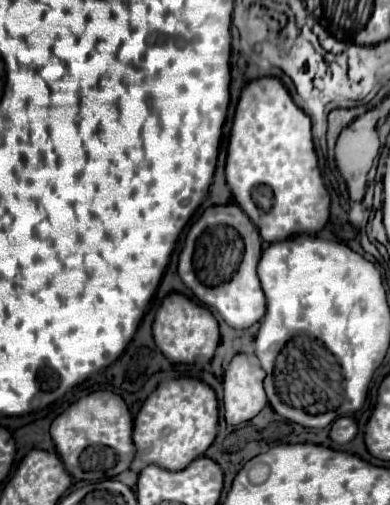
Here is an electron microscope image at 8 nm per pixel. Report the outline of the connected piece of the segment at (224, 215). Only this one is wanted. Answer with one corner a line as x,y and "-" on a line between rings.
211,206
187,232
179,260
179,276
201,304
215,308
231,328
243,330
259,322
267,310
265,294
257,278
261,252
263,242
259,232
239,206

